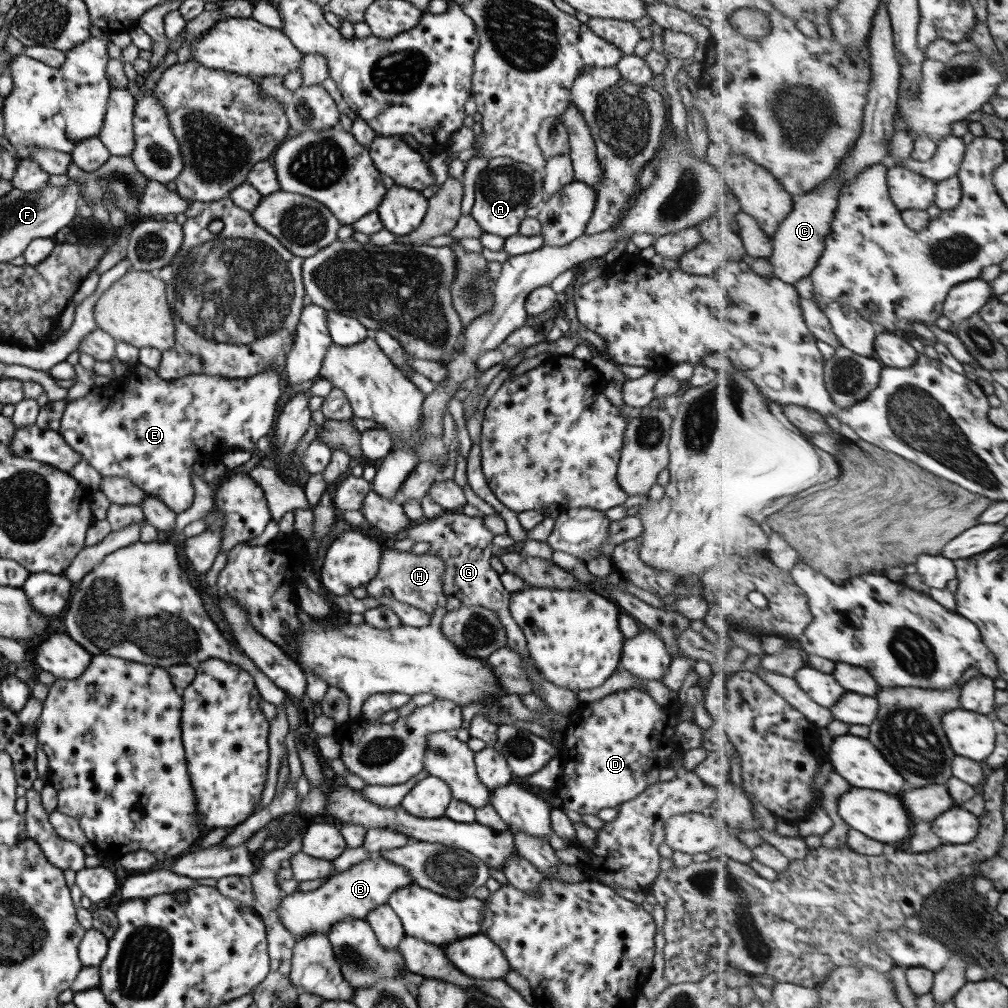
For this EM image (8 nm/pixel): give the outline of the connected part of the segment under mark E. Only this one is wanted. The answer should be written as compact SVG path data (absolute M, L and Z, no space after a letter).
M138 363L136 367L121 376L116 382L115 380L99 381L91 388L91 392L83 398L67 402L63 410L62 417L57 432L61 438L65 440L65 444L74 450L79 456L82 456L89 466L93 467L102 477L103 476L119 476L119 478L127 478L137 488L143 490L144 493L153 497L157 497L169 510L175 513L183 512L191 506L193 500L193 486L191 485L192 465L198 462L204 454L212 454L213 452L226 453L233 448L243 448L243 450L253 451L256 448L256 442L261 438L269 435L273 429L276 414L276 403L280 396L281 384L279 384L279 376L277 372L269 366L265 372L257 372L249 378L235 378L228 380L223 376L209 376L209 374L189 374L175 378L175 380L163 380L161 376L157 376L157 368L147 368L143 364Z

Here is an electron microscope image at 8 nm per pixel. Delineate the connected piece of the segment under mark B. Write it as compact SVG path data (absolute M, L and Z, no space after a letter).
M374 855L367 860L361 860L359 864L353 864L349 870L329 878L313 891L293 891L281 897L275 912L279 922L285 926L285 930L289 930L297 939L311 932L326 935L329 932L329 926L345 918L364 920L369 910L386 904L393 891L411 884L411 878L399 864L393 864L383 856Z

